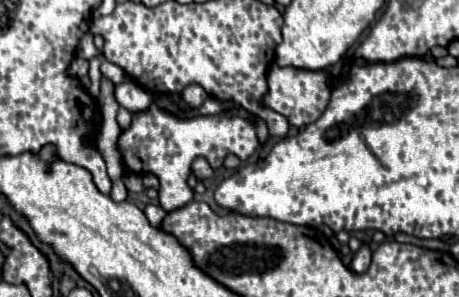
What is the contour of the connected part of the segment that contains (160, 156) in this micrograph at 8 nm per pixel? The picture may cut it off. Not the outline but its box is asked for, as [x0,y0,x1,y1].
[118,105,259,211]

